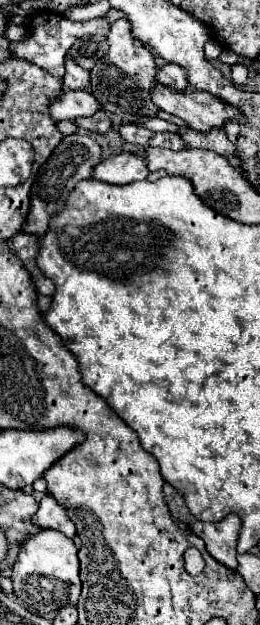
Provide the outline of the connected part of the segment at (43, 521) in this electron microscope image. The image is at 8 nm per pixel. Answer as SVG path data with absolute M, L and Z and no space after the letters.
M50 495L42 497L32 521L34 521L34 525L40 525L42 529L56 529L70 539L76 535L74 523L66 517L66 509L62 509L62 505L58 505L54 501L54 497L50 497Z

